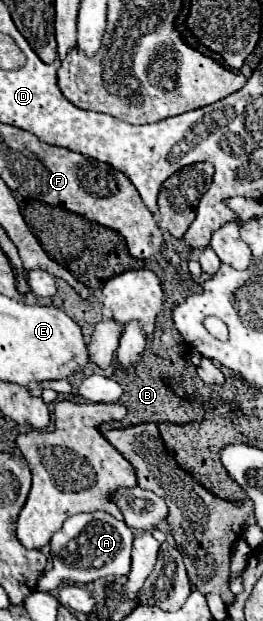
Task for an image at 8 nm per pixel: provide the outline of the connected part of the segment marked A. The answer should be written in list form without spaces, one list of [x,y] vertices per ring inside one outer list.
[[[90,511],[72,515],[72,519],[66,519],[62,529],[54,533],[50,541],[50,557],[52,557],[52,571],[44,573],[38,581],[38,591],[52,591],[62,581],[78,581],[78,583],[90,583],[94,579],[102,577],[124,577],[130,571],[132,565],[132,543],[134,533],[132,529],[116,519],[114,515],[108,515],[106,511]]]

